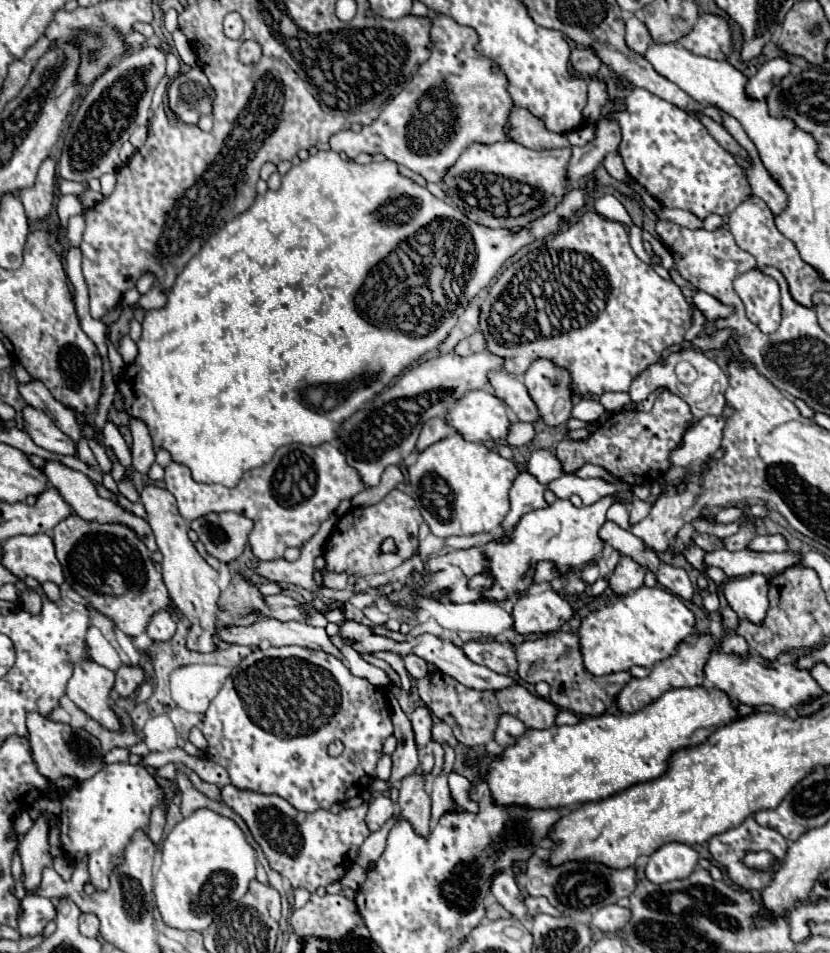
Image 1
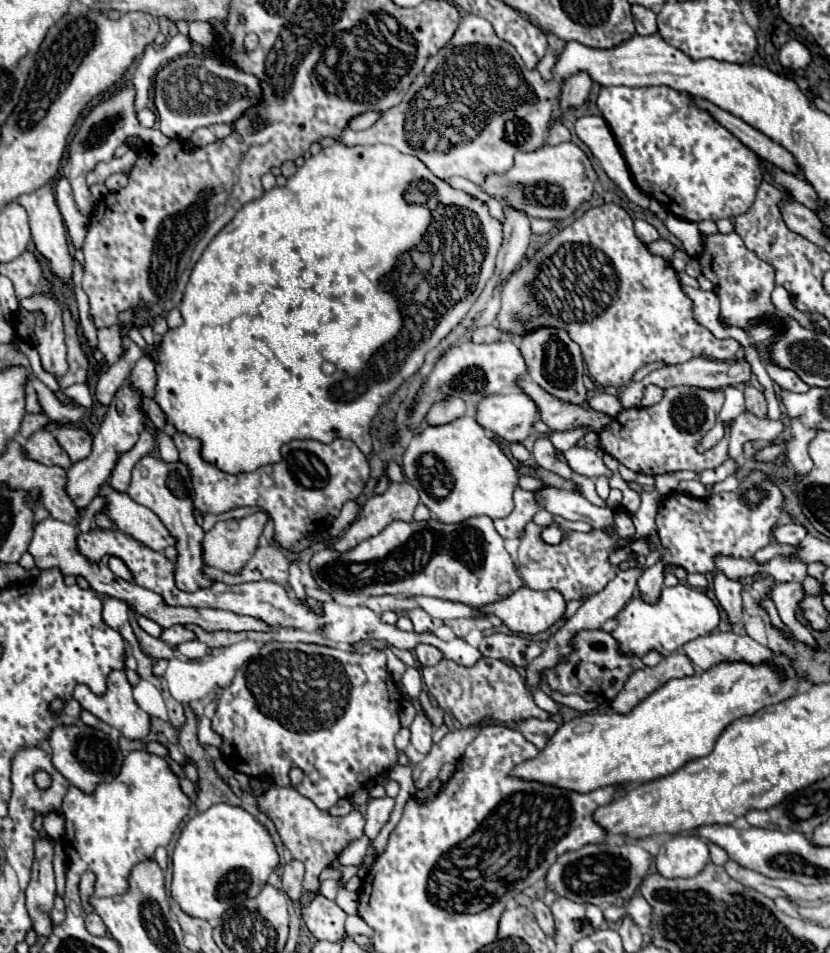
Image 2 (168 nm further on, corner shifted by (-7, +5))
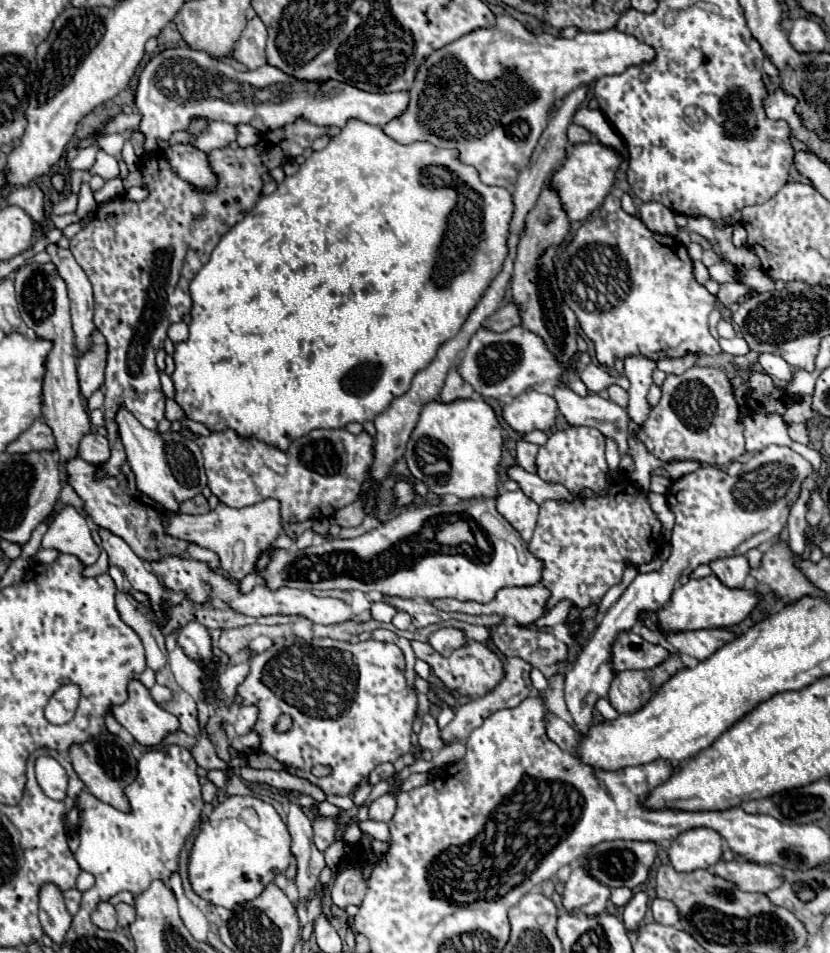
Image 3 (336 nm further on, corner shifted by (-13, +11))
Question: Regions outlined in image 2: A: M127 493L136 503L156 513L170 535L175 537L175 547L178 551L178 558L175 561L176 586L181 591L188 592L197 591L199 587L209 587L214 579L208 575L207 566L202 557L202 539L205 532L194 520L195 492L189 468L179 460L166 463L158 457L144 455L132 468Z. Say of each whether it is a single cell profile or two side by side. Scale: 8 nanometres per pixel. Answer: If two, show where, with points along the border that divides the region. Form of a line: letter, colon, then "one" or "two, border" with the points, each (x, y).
A: one

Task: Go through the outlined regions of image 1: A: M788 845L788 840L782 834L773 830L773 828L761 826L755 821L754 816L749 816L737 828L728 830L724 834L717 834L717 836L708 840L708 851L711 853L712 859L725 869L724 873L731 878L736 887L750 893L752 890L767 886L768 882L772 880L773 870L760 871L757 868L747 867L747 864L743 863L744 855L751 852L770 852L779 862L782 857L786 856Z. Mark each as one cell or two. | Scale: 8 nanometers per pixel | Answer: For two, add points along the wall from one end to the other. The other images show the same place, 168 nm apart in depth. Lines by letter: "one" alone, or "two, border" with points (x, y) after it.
A: one

